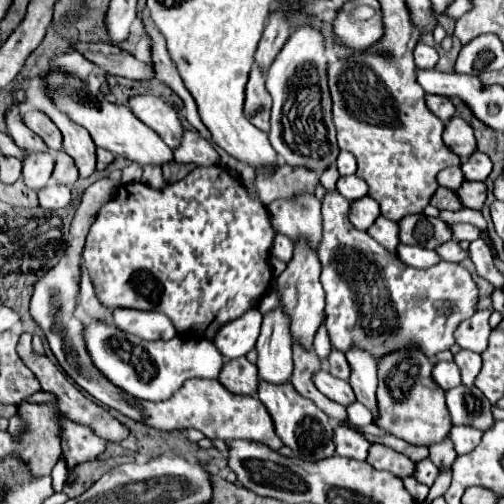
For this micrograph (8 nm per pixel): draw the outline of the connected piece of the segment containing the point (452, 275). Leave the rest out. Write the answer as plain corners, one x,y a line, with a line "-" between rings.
337,189
327,191
321,201
323,239
319,259
323,263
321,283
327,293
325,327
331,345
343,353
351,345
363,345
375,359
409,345
423,349
431,357
451,349
457,323
473,315
477,307
477,285
471,273
459,263
447,261
429,269
405,265
397,255
349,223
349,205

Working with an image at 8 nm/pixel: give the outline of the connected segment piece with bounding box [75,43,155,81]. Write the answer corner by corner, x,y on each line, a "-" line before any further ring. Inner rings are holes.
77,43
75,49
109,75
127,77
133,81
147,81
155,77
155,71
149,63
137,61
131,53
113,47
113,43

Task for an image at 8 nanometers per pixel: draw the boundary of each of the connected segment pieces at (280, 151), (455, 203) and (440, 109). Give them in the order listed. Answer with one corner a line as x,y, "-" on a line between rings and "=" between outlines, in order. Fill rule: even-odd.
301,25
293,31
267,71
267,89
273,97
269,141
277,155
289,165
303,165
311,169
333,165
337,161
339,147
331,121
325,39
319,29
=
439,187
431,199
431,205
437,207
437,209
449,209
449,211
459,211
463,209
459,197
455,191
451,189
445,189
445,187
=
425,95
425,101
427,101
427,107
429,111
433,111
439,119
447,121
455,115
455,105
451,103
449,97
441,97
441,95

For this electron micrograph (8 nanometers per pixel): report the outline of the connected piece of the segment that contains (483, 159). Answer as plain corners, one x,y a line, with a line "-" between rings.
475,151
469,159
465,159
461,169
467,181
485,181
493,169
493,163
485,153

